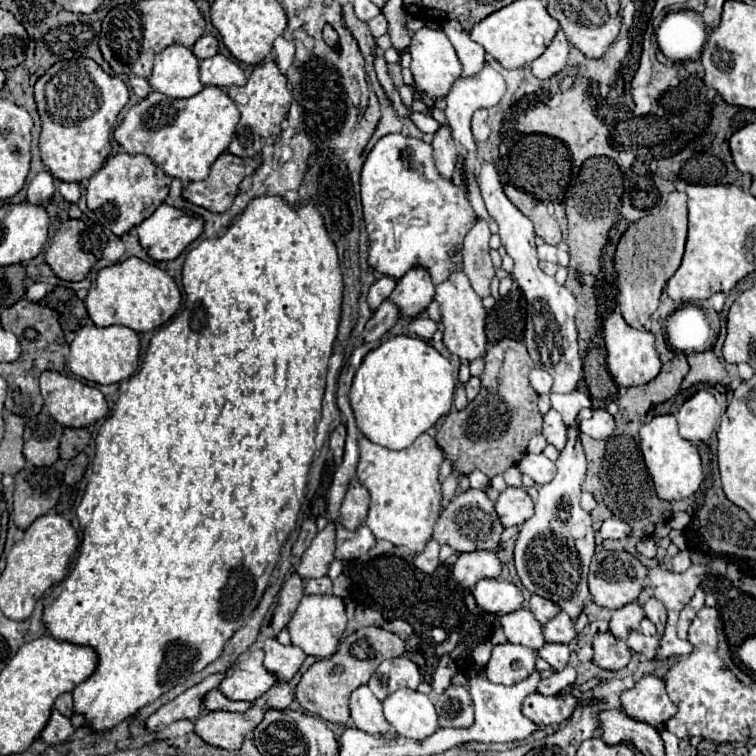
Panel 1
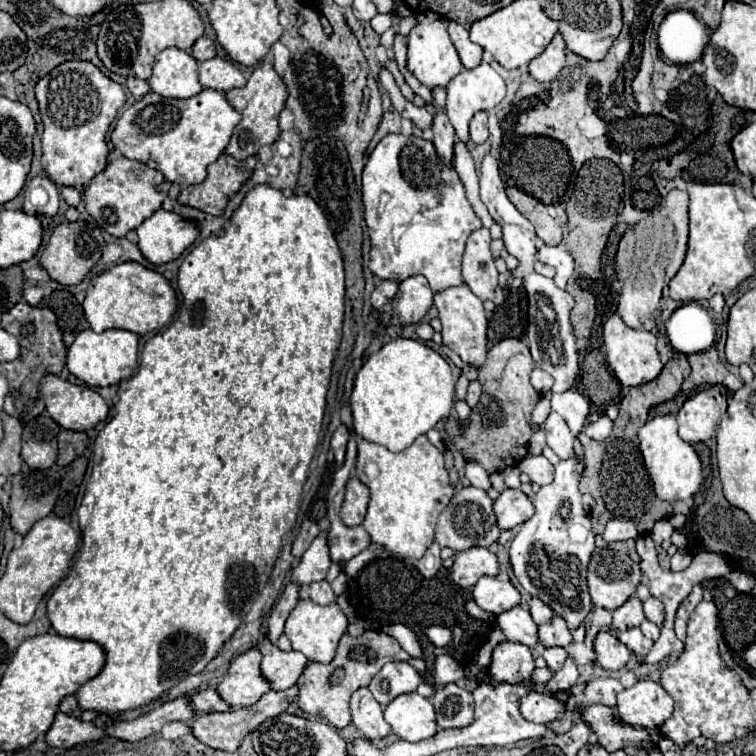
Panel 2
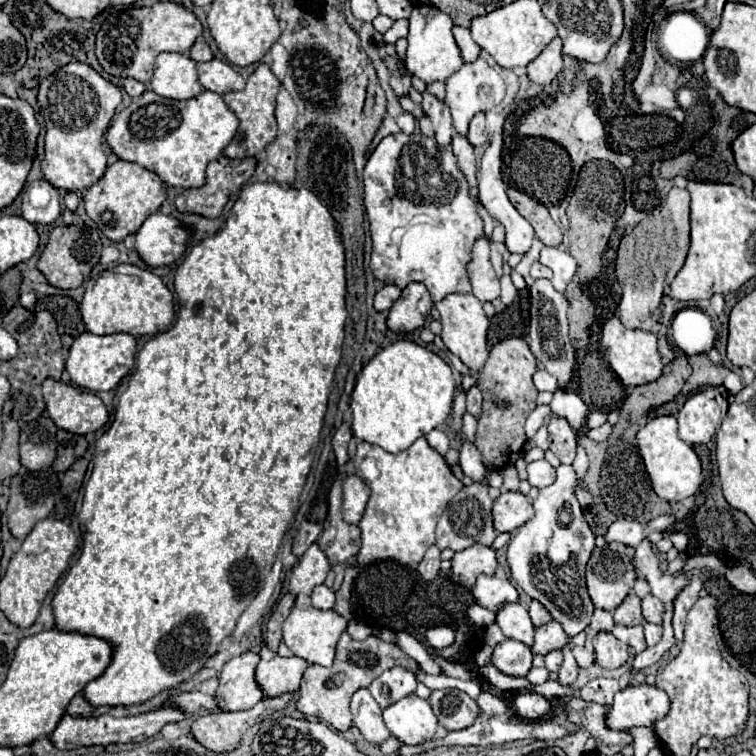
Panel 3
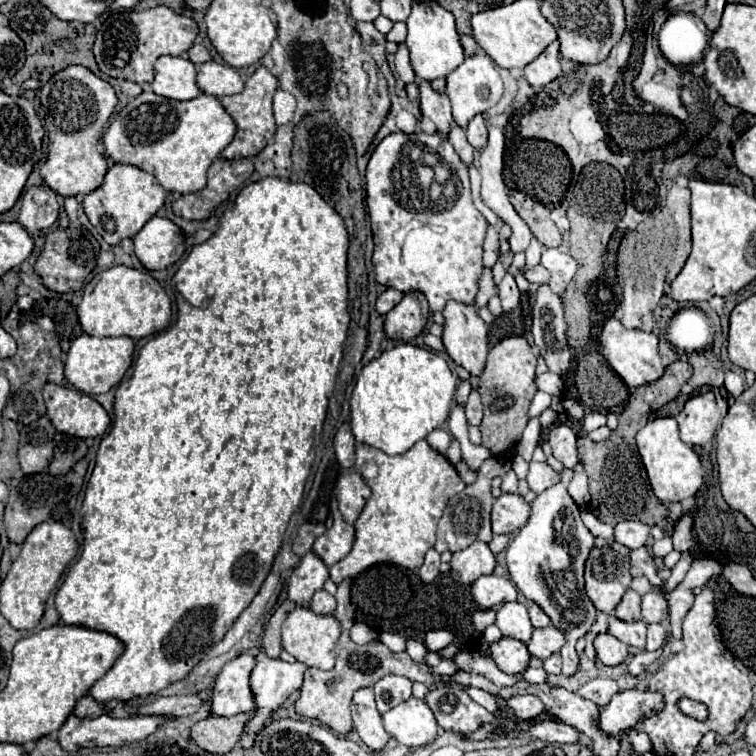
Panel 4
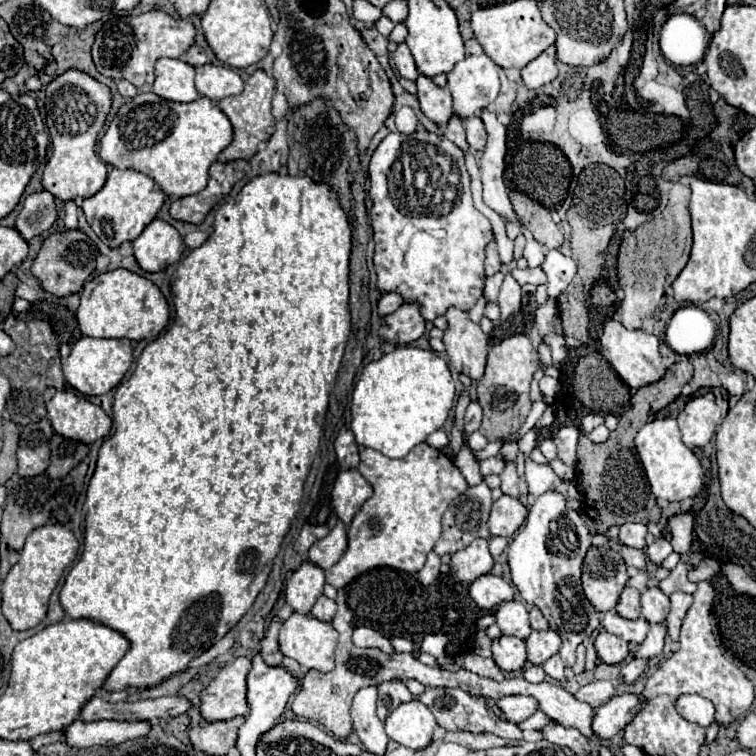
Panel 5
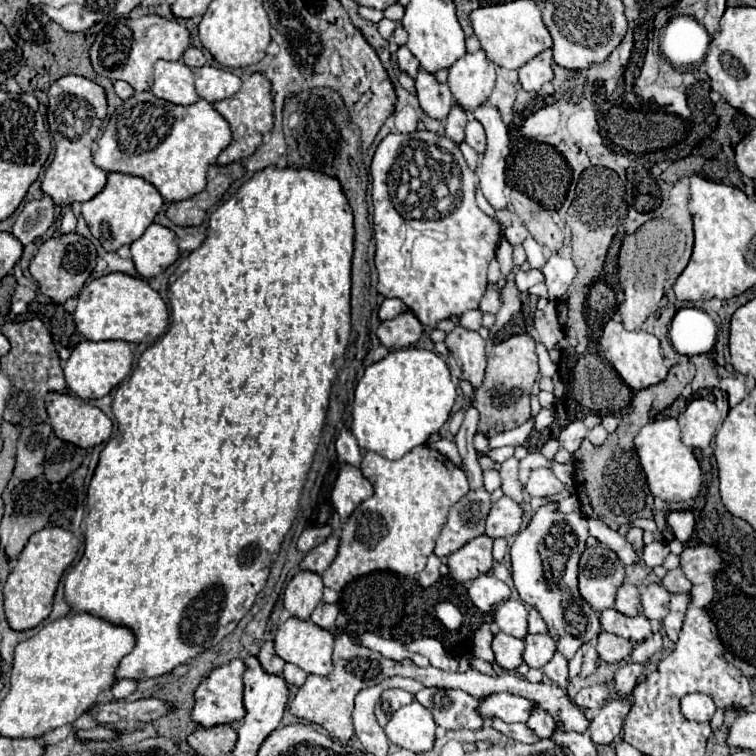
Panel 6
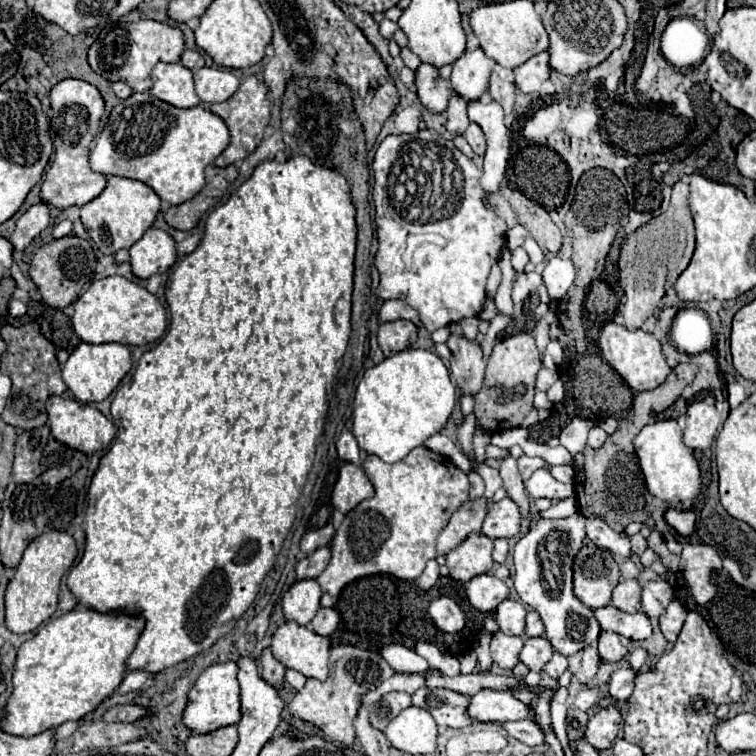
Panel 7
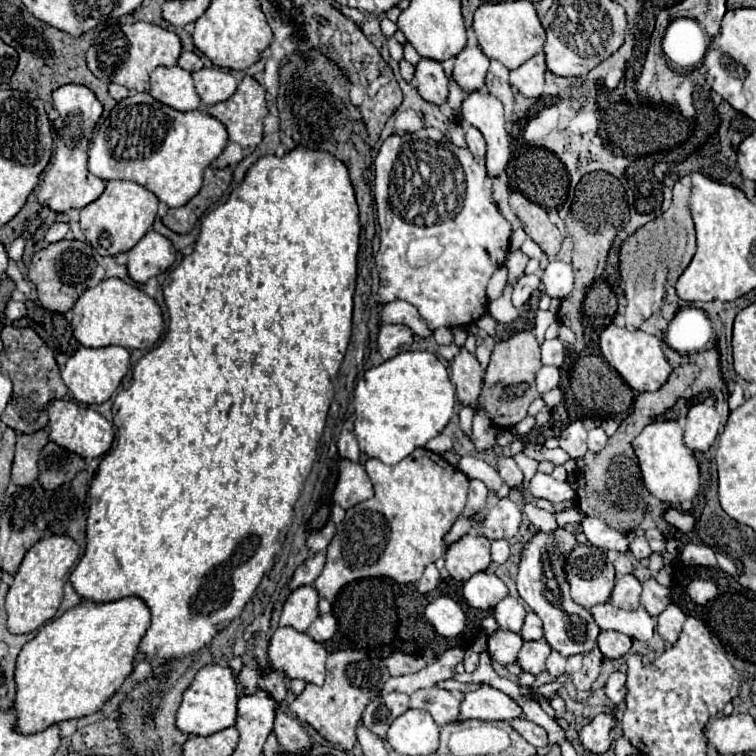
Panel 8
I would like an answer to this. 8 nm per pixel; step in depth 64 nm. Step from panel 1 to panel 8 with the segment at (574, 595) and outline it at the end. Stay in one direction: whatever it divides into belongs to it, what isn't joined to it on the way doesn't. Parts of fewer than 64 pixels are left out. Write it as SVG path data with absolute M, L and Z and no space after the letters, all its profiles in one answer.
M558 526L552 532L536 532L526 546L520 552L518 562L518 578L516 588L520 598L542 618L544 622L544 638L548 644L558 650L562 656L572 654L584 654L596 646L596 638L600 634L600 628L596 626L592 614L578 606L570 598L570 584L566 580L566 558L576 546L576 536L562 526Z

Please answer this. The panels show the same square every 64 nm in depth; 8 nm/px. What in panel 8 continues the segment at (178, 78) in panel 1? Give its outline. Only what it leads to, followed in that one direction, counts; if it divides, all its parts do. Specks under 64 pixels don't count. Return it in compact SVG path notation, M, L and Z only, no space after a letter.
M158 66L150 74L150 94L174 110L186 112L200 108L200 98L188 70L180 66Z

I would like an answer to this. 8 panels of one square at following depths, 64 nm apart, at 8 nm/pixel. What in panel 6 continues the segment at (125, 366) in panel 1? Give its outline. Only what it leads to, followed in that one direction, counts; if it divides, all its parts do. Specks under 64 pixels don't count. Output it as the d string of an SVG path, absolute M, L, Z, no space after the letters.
M82 340L72 350L72 354L64 366L64 376L66 376L68 388L76 396L90 400L90 398L106 396L116 384L120 384L120 380L124 380L128 376L130 370L132 370L132 350L130 350L128 342L122 342L122 340L102 340L102 342Z

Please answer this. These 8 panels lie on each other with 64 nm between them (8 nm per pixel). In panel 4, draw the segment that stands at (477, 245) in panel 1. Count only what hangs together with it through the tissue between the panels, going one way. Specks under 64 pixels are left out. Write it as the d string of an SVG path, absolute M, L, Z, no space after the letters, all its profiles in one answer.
M484 266L482 276L480 276L480 280L478 280L476 306L478 306L478 308L482 308L482 306L484 306L484 304L488 304L488 300L490 300L492 296L496 296L496 294L498 294L498 286L496 286L496 284L494 284L494 280L492 280L492 270Z

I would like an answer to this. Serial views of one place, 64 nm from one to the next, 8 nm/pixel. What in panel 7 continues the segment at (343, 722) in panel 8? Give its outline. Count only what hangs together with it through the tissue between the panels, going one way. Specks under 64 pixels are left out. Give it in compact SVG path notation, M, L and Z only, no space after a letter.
M338 644L332 648L330 654L330 676L324 682L318 682L316 678L308 678L304 688L298 690L294 700L288 704L288 710L294 718L316 724L330 740L340 742L344 746L352 746L354 714L358 712L360 696L366 690L374 690L378 684L382 684L386 678L394 674L396 672L378 652L354 648L350 644Z

